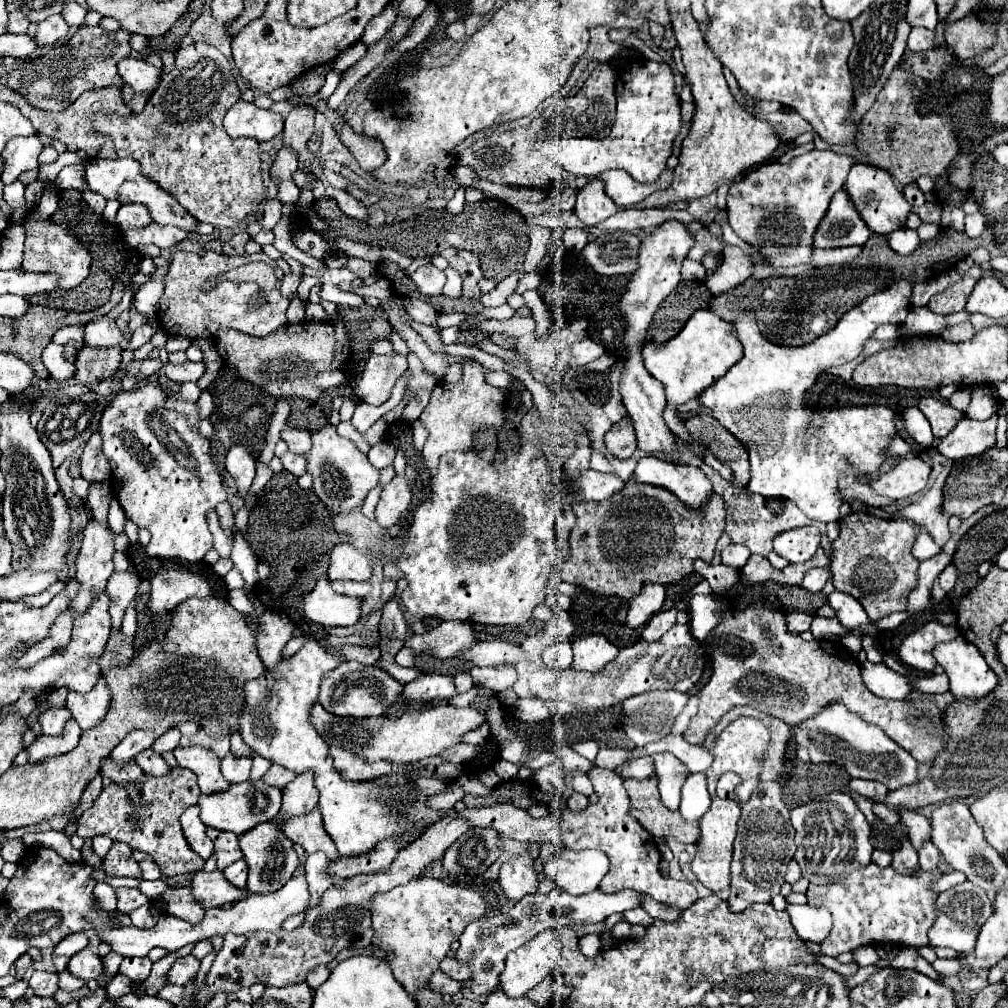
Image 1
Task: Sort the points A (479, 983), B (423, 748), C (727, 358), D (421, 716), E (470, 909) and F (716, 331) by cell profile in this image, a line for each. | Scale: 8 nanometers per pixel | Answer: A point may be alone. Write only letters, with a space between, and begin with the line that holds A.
A
B D
C F
E

